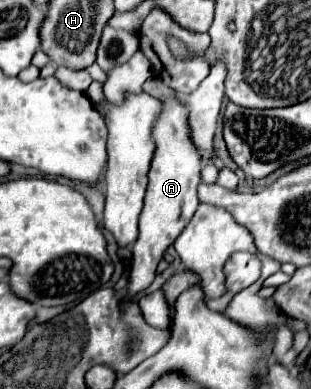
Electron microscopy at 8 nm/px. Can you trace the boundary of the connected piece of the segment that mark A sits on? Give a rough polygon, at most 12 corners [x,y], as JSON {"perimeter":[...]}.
{"perimeter":[[189,110],[153,124],[129,292],[145,290],[193,218],[201,156]]}

